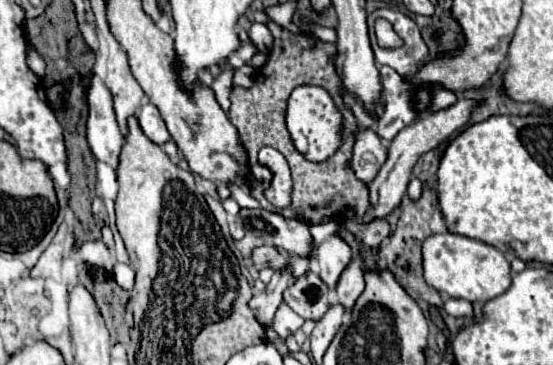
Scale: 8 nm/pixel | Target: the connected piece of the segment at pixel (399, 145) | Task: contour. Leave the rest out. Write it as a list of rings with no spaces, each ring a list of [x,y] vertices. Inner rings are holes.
[[[457,100],[453,106],[445,108],[445,110],[439,110],[435,114],[423,114],[421,118],[417,118],[411,126],[403,128],[393,140],[391,140],[391,146],[389,146],[389,156],[385,160],[385,164],[381,166],[379,174],[375,176],[375,180],[369,184],[369,192],[371,192],[371,206],[373,210],[367,212],[363,216],[363,222],[369,222],[373,218],[385,218],[387,214],[393,212],[393,208],[401,202],[401,198],[405,196],[407,192],[407,184],[409,184],[409,178],[411,178],[411,170],[415,166],[415,162],[419,160],[421,154],[437,148],[441,142],[445,142],[455,130],[459,130],[461,126],[467,124],[469,120],[469,112],[473,108],[473,100]]]

